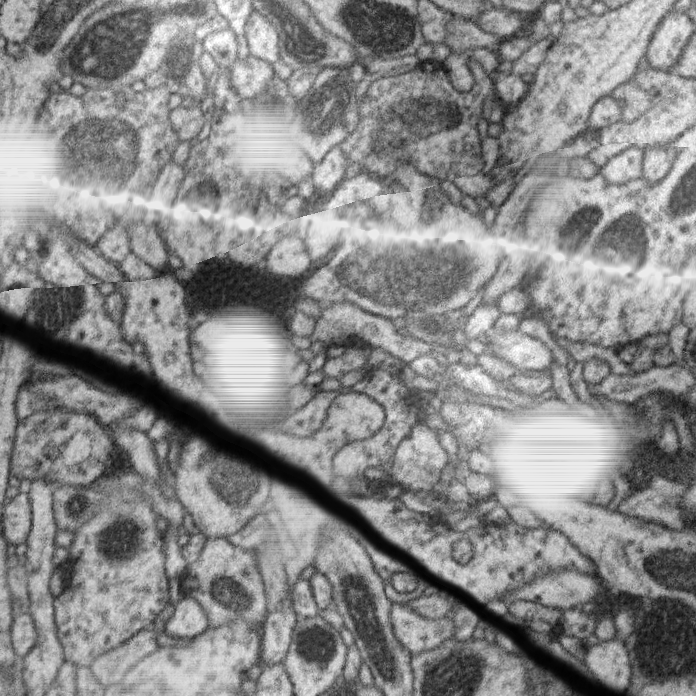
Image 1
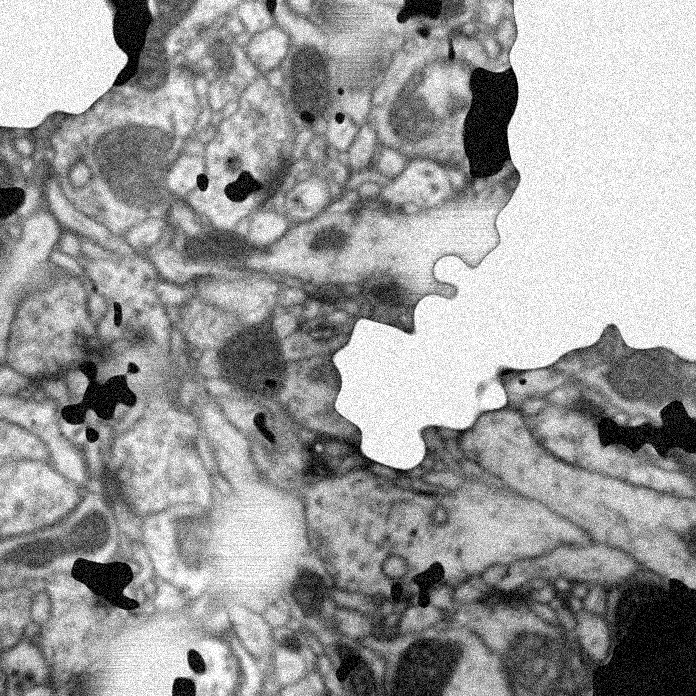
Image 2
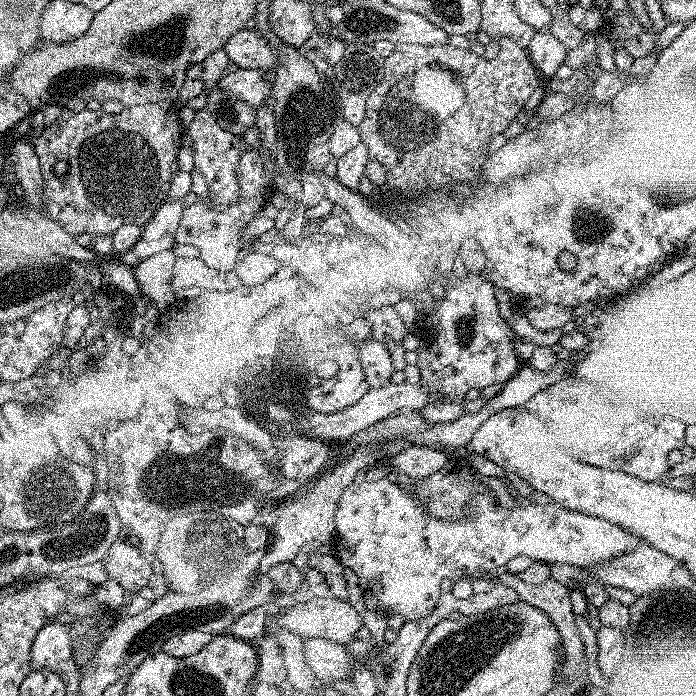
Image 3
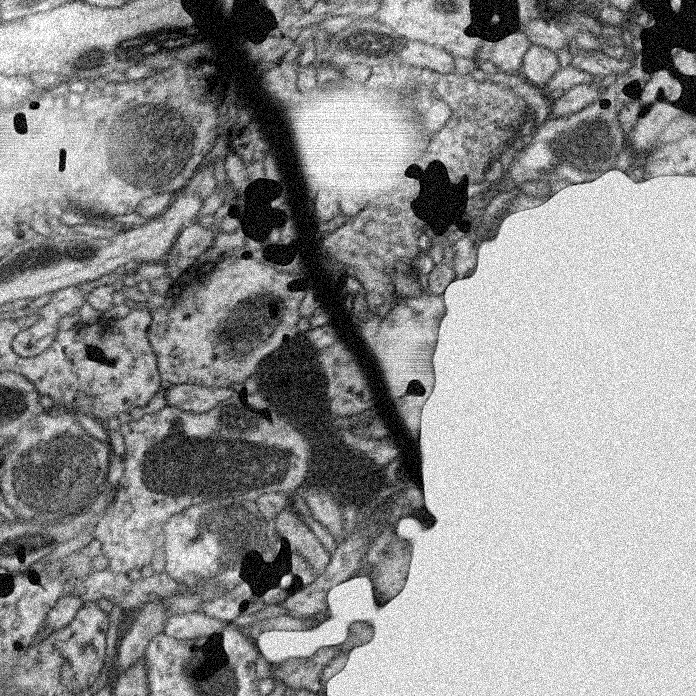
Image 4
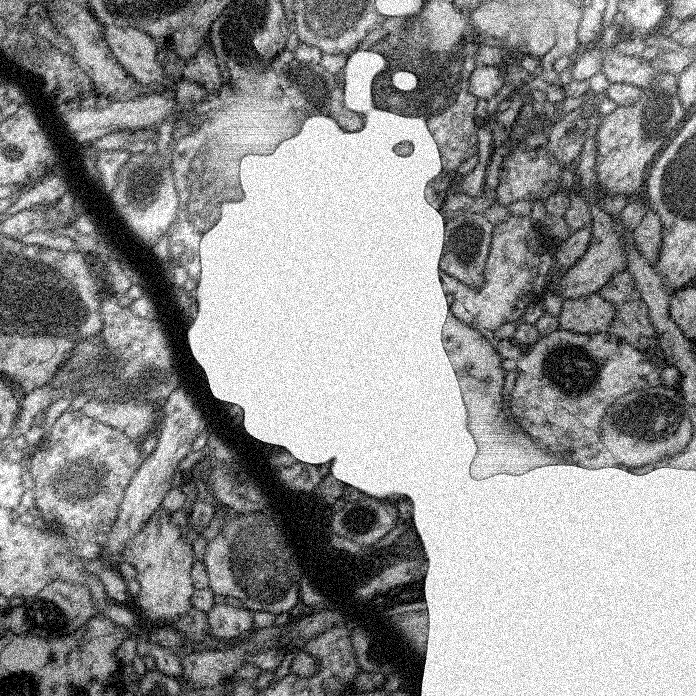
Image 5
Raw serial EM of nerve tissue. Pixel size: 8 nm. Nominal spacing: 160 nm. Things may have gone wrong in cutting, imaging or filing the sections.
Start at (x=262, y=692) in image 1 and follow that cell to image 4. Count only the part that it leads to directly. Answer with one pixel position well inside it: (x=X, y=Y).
(x=300, y=665)

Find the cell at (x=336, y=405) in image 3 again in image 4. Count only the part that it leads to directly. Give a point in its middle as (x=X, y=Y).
(x=356, y=386)

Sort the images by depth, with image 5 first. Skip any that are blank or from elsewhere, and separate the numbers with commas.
5, 4, 3, 2, 1

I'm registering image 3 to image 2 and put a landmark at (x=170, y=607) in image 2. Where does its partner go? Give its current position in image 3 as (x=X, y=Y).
(x=176, y=600)

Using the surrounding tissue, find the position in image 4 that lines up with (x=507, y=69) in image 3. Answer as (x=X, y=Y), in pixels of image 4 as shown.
(x=499, y=88)

